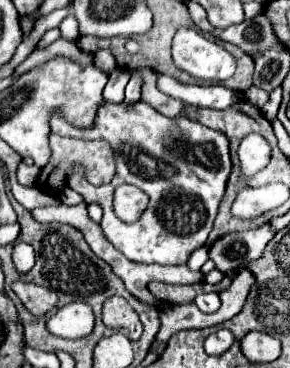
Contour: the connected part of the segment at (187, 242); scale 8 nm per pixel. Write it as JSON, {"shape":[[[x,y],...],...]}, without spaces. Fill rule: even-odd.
{"shape":[[[102,100],[90,128],[78,128],[60,112],[54,112],[50,128],[60,136],[86,140],[100,138],[112,146],[116,174],[108,184],[92,188],[80,174],[74,174],[68,186],[80,192],[88,204],[98,202],[104,208],[104,218],[100,222],[102,232],[130,260],[144,264],[186,264],[188,256],[206,242],[232,168],[224,134],[184,116],[168,118],[142,100],[134,104],[112,104]],[[120,184],[132,184],[150,198],[142,216],[132,224],[122,222],[114,214],[112,200]]]}

